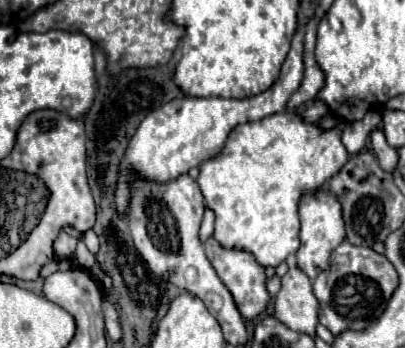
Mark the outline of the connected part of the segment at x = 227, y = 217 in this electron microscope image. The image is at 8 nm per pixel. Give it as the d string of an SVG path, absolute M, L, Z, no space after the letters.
M283 111L261 121L235 127L221 153L199 165L201 173L197 177L197 183L201 187L205 205L209 209L215 209L215 241L225 249L243 249L251 253L265 269L281 265L299 249L297 203L301 193L321 187L345 165L345 161L347 151L341 143L341 125L331 131L321 131L315 125L303 123L297 113Z

